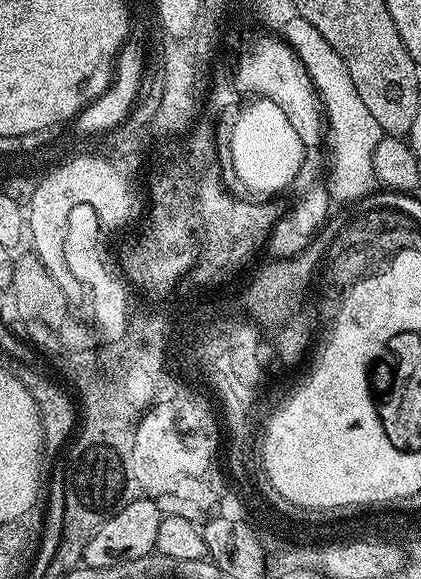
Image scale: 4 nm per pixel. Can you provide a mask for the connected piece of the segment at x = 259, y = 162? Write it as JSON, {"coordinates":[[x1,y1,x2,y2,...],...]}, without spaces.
{"coordinates":[[255,97,231,125,230,158,237,178,258,196,276,196,299,177,306,149,288,118,271,100]]}

